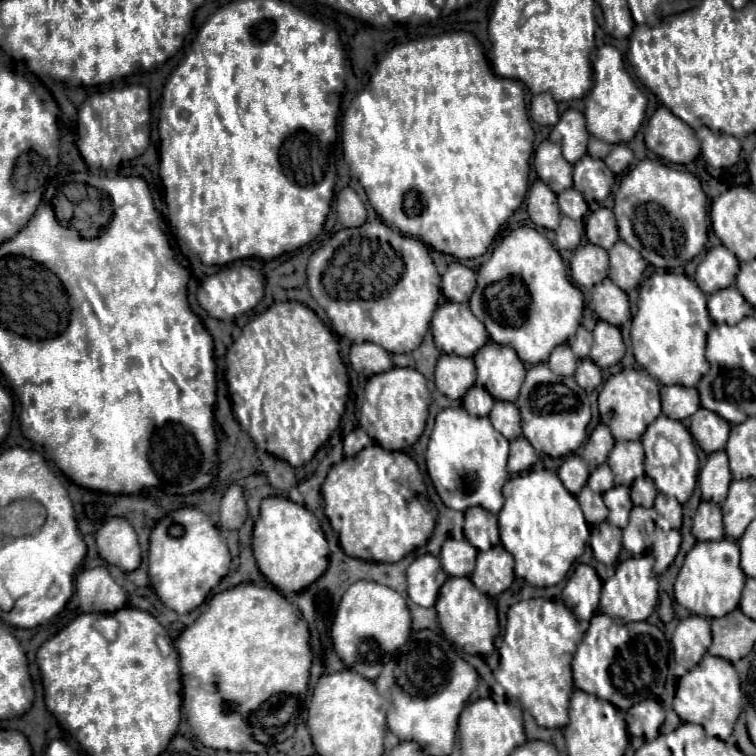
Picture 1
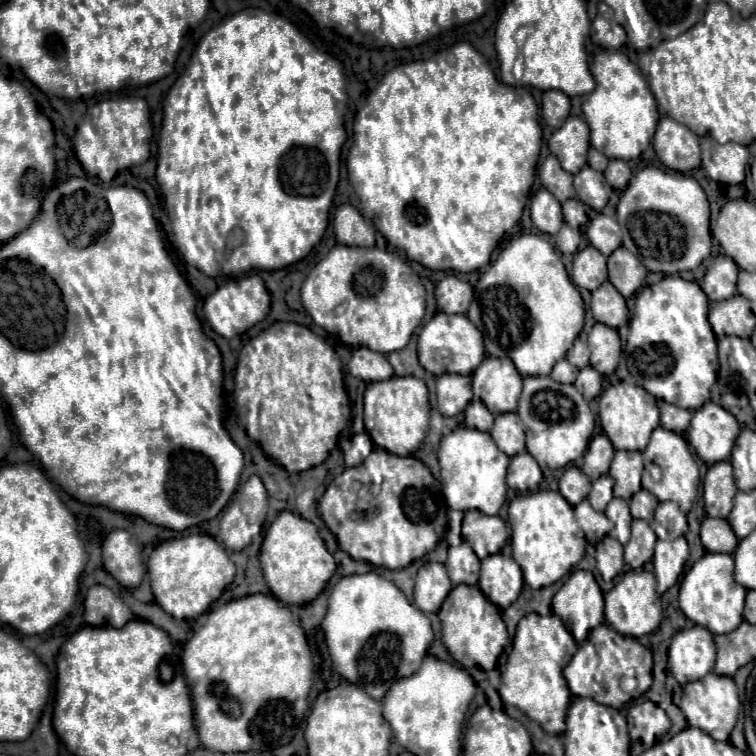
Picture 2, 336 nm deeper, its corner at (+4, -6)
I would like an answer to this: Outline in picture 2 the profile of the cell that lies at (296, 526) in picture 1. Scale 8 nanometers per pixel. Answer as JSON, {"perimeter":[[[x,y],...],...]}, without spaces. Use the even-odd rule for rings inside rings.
{"perimeter":[[[280,511],[266,529],[260,549],[260,567],[274,597],[286,605],[304,605],[316,599],[336,571],[334,557],[328,553],[316,525],[290,511]]]}

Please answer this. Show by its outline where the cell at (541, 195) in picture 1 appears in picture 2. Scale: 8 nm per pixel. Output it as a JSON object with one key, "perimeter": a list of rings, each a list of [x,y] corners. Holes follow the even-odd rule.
{"perimeter":[[[540,189],[530,203],[530,215],[532,215],[532,223],[548,235],[558,233],[560,225],[562,225],[562,211],[560,211],[560,203],[558,199],[552,199],[552,195],[548,195],[548,191]]]}

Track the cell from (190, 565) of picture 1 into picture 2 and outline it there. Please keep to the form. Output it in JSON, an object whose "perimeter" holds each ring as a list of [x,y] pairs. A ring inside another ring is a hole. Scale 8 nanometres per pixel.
{"perimeter":[[[186,535],[162,541],[148,557],[148,579],[154,601],[174,619],[194,619],[232,583],[236,567],[226,549],[210,535]]]}

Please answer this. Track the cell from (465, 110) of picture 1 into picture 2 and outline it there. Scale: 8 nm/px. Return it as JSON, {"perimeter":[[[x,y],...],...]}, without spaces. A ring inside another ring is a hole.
{"perimeter":[[[458,42],[446,51],[436,53],[430,59],[402,63],[392,71],[388,71],[378,83],[378,87],[368,95],[366,105],[360,109],[360,125],[356,113],[352,131],[354,131],[354,143],[346,157],[348,181],[358,193],[360,205],[370,215],[376,229],[386,237],[390,245],[406,251],[408,259],[418,261],[428,269],[440,269],[440,271],[452,269],[458,273],[476,271],[490,261],[492,252],[499,246],[506,231],[520,221],[538,167],[538,153],[542,141],[542,129],[538,123],[538,105],[526,87],[510,87],[500,83],[486,57],[478,53],[470,43]]]}

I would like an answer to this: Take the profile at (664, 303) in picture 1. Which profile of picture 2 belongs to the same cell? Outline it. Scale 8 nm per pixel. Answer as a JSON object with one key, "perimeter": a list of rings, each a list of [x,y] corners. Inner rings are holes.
{"perimeter":[[[668,275],[668,277],[664,277],[662,281],[658,281],[658,283],[654,283],[654,285],[646,285],[646,287],[636,295],[636,309],[634,309],[634,313],[630,318],[628,343],[626,343],[626,361],[628,361],[628,371],[630,371],[630,375],[634,377],[636,385],[644,387],[644,389],[646,389],[648,393],[652,393],[656,399],[664,399],[666,403],[672,403],[672,405],[678,405],[678,407],[684,407],[684,409],[692,409],[692,411],[694,411],[694,409],[700,409],[700,407],[710,399],[710,387],[717,382],[718,377],[734,379],[732,382],[736,388],[743,389],[742,393],[733,392],[735,395],[747,394],[745,382],[738,373],[734,373],[731,369],[729,369],[729,371],[722,371],[722,368],[720,368],[719,370],[718,340],[720,338],[722,337],[716,337],[714,331],[712,331],[711,325],[709,324],[708,299],[706,299],[704,291],[700,291],[698,283],[694,283],[694,281],[686,281],[686,279],[678,277],[678,275]]]}

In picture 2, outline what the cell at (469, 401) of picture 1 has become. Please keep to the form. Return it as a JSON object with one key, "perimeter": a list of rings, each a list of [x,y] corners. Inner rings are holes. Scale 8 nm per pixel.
{"perimeter":[[[472,399],[472,403],[468,403],[466,411],[466,427],[474,427],[478,431],[490,431],[492,429],[492,419],[494,415],[488,411],[488,407],[484,407],[484,403],[480,403],[480,399]]]}

